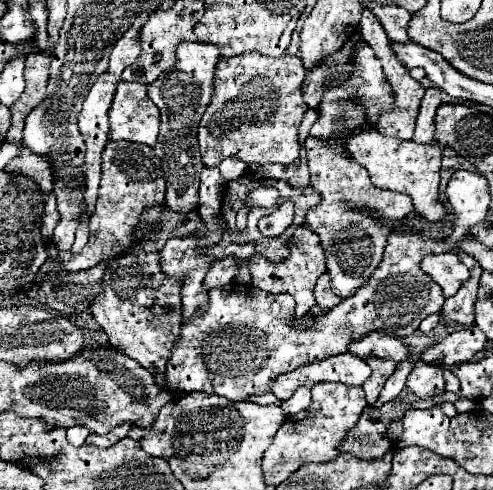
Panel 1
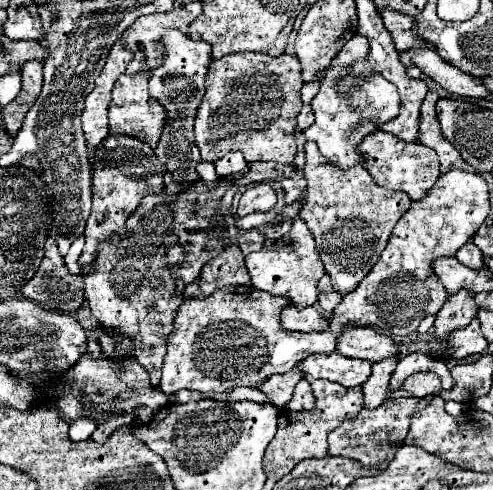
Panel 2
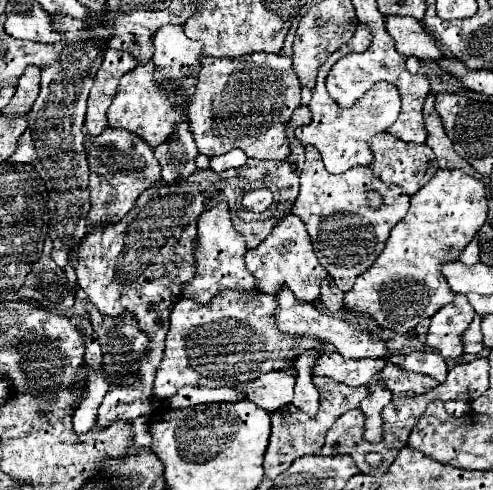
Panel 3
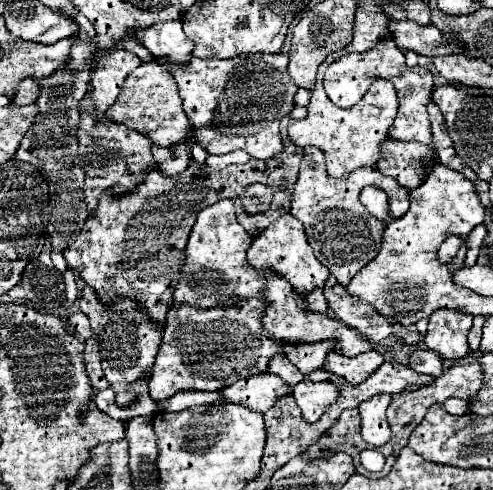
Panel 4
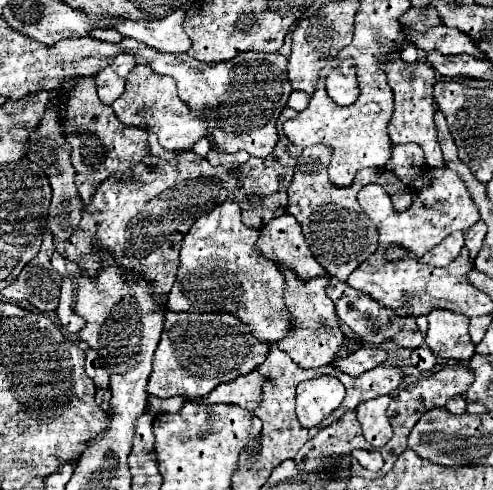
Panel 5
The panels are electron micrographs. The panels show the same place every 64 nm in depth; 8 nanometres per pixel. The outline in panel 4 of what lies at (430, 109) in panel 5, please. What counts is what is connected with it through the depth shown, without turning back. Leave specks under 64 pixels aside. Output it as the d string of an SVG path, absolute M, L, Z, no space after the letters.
M392 38L380 40L372 50L364 54L344 54L338 58L334 64L328 66L326 76L324 76L324 90L330 96L330 100L340 106L340 108L350 108L362 98L366 92L366 86L372 84L372 80L390 80L398 92L400 108L394 124L388 130L388 136L400 142L422 142L422 144L432 144L432 132L430 132L430 122L428 122L428 112L426 104L432 98L432 74L426 68L408 68L404 62L404 52L400 52L394 44Z

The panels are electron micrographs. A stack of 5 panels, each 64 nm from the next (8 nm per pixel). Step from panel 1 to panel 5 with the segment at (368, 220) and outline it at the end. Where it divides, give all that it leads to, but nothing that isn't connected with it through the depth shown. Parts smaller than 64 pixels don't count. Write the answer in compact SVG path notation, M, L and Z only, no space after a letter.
M324 144L308 146L302 150L302 156L296 166L294 180L288 188L288 214L292 214L304 232L304 238L314 254L314 258L326 268L326 272L340 282L346 282L348 276L372 256L370 248L370 226L368 218L362 214L356 194L366 184L380 184L388 196L392 198L392 206L396 212L404 212L412 204L412 192L406 184L402 184L392 172L386 172L382 168L364 168L356 174L354 182L348 188L338 188L328 178L328 164L330 164L332 150Z

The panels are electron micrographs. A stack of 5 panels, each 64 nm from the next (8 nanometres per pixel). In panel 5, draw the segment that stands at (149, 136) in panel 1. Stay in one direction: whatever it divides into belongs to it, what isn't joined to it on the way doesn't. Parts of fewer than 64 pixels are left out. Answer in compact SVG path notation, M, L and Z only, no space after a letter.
M138 64L128 74L124 94L112 104L114 114L126 126L136 126L146 132L154 132L158 142L166 150L190 150L200 138L206 136L206 120L192 116L190 108L176 96L176 80L156 74L150 66Z

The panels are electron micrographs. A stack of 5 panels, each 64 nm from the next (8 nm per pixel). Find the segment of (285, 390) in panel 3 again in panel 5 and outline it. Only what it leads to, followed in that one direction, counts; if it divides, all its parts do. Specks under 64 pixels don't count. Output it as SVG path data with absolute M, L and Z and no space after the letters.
M254 370L246 376L232 380L232 382L216 386L216 390L210 392L208 398L204 398L204 402L206 404L218 404L218 402L238 404L244 410L254 412L262 400L262 386L264 386L264 376L260 376Z

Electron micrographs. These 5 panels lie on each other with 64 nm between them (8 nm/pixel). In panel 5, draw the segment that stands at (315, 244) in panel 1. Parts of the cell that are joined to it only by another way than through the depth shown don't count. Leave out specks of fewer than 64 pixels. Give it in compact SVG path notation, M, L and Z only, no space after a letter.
M282 214L270 220L260 230L256 250L264 252L266 260L298 272L300 280L312 280L312 276L326 274L326 270L312 256L300 224L290 214Z

